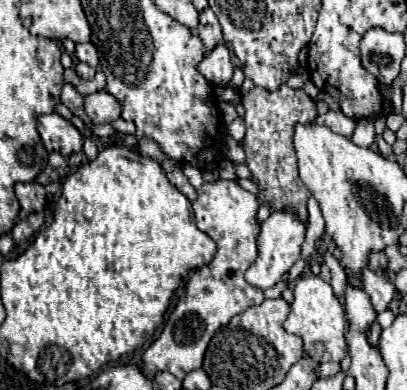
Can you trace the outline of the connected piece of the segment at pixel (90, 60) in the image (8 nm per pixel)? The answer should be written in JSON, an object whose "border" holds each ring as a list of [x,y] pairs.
{"border":[[[76,44],[74,56],[76,56],[80,62],[90,64],[92,68],[96,68],[96,66],[98,66],[98,52],[96,52],[94,44]]]}

